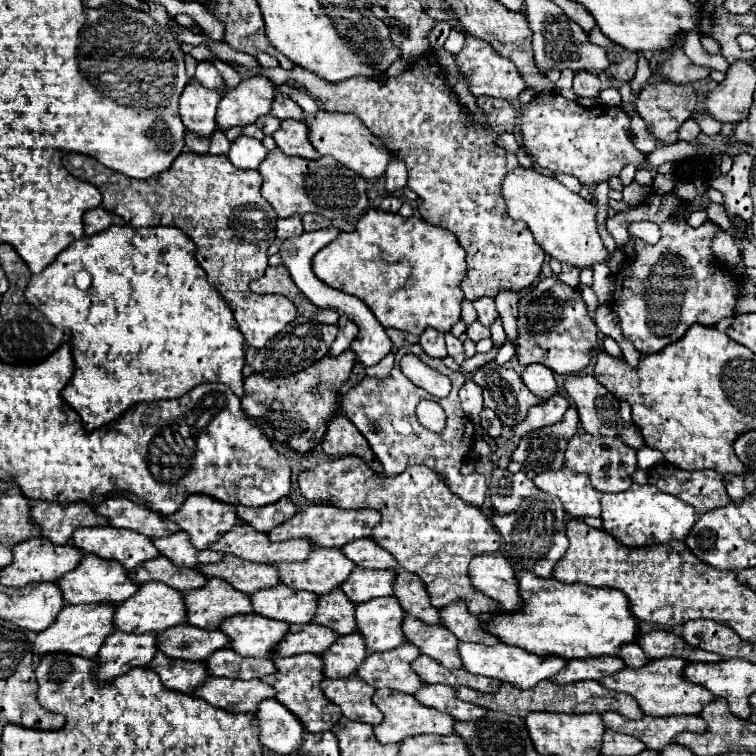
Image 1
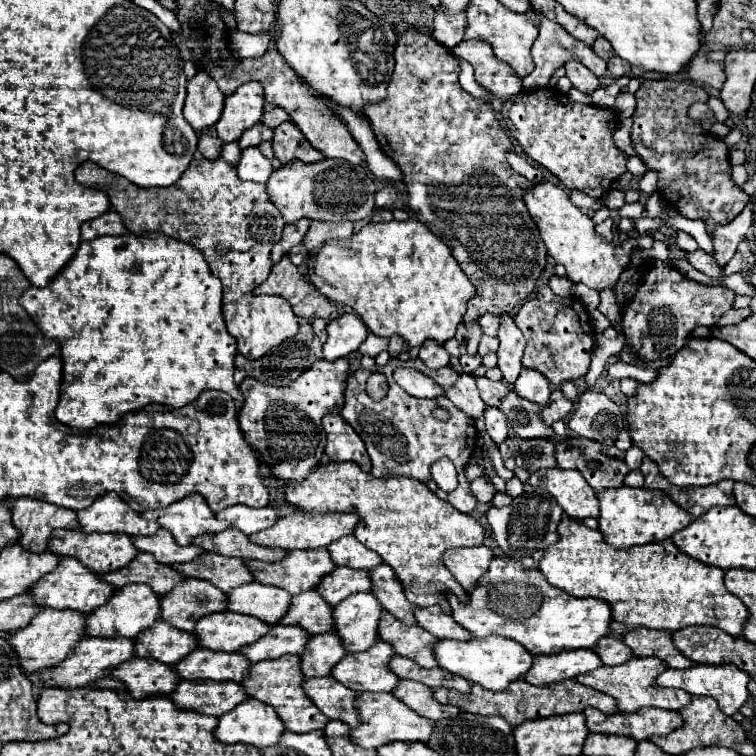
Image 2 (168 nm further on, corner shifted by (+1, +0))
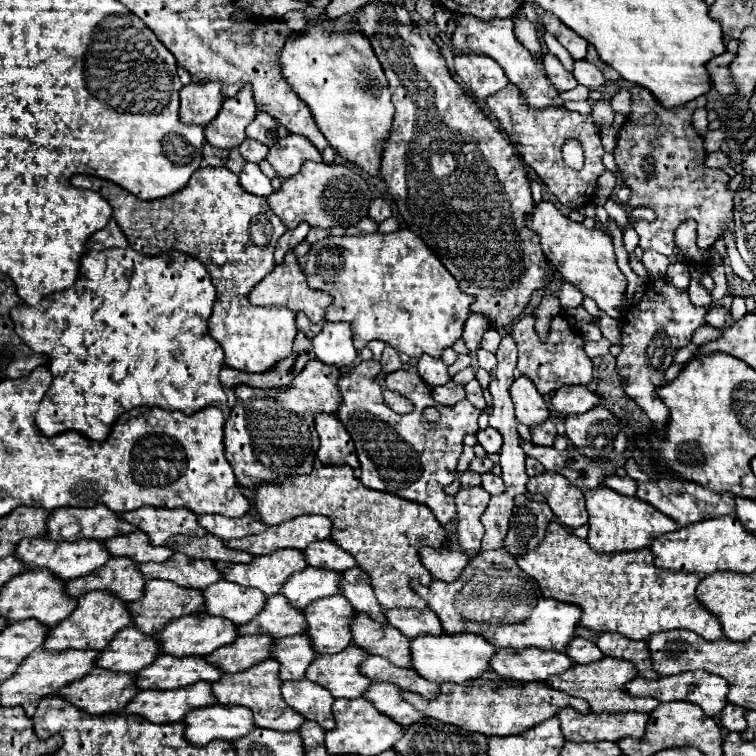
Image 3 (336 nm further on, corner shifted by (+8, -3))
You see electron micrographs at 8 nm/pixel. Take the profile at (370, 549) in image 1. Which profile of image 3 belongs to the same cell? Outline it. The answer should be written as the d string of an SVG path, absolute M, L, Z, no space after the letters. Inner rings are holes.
M330 538L326 540L316 540L304 550L304 556L310 566L314 568L326 568L334 572L346 572L348 568L356 566L356 560L348 556L338 544L332 544Z

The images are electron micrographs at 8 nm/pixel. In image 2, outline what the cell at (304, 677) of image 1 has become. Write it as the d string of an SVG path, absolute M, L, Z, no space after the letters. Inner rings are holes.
M283 655L279 659L267 659L267 661L259 661L259 663L251 665L249 675L241 681L241 685L251 699L271 705L277 711L283 725L287 729L291 729L293 733L307 733L313 729L323 729L323 725L327 725L329 719L323 713L319 713L319 709L313 705L313 701L303 693L301 677L303 675L299 671L299 657Z

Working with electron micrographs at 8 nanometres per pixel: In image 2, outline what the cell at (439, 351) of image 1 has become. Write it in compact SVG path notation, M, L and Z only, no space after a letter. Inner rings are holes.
M425 341L423 347L421 347L421 353L419 353L419 359L429 367L429 369L441 369L441 367L447 367L449 365L449 353L437 345L435 341Z

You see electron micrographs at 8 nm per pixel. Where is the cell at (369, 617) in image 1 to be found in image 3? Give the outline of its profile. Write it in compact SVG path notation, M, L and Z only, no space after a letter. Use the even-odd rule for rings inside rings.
M342 594L312 602L304 614L308 620L308 636L318 654L336 654L352 644L350 624L356 610Z

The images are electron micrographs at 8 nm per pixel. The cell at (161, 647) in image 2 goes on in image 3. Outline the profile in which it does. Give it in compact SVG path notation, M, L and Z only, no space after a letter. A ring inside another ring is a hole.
M128 626L120 630L112 644L104 648L100 660L96 660L102 668L112 668L112 672L128 672L136 674L148 664L152 664L160 654L160 642L136 626Z

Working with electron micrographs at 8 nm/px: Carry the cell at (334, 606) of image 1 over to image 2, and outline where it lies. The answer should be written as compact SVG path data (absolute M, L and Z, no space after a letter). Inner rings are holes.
M299 593L291 597L289 611L279 619L279 625L299 625L309 635L333 631L331 605L317 593Z

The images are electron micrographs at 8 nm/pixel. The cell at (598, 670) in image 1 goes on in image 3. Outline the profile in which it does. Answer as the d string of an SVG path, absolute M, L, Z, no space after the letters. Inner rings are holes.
M500 648L492 658L490 668L502 678L510 678L516 682L544 682L548 676L562 674L572 668L572 658L562 652L546 652L546 650L508 650Z

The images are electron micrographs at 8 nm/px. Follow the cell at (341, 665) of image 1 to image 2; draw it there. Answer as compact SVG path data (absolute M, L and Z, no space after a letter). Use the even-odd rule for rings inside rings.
M335 633L311 635L301 653L301 673L305 677L325 677L343 653L345 649L339 645L339 637L335 637Z

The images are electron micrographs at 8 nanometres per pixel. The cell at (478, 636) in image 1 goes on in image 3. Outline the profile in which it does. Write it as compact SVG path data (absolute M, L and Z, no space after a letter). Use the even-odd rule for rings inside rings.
M396 608L396 610L384 610L384 614L388 622L408 638L416 638L420 634L432 634L432 636L444 634L444 630L440 628L440 618L430 608L428 610Z

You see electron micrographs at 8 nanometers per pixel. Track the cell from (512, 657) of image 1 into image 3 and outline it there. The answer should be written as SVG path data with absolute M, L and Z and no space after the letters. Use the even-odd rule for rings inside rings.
M444 634L444 636L416 636L410 642L412 668L430 682L456 682L470 684L490 670L490 660L496 654L496 646L488 644L484 636L476 634Z

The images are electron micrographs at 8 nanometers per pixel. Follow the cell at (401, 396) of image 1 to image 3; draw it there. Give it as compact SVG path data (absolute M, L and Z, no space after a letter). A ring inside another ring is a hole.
M374 360L360 362L338 380L342 402L336 416L354 440L362 468L360 482L368 488L392 492L406 500L426 504L442 524L448 524L456 516L456 504L454 496L446 494L444 488L454 482L456 464L464 448L464 436L478 432L480 412L468 400L462 400L454 406L436 406L432 388L424 384L416 370L390 372L384 376L384 382L372 380L372 376L380 370L380 364ZM384 388L398 392L400 396L410 400L414 410L410 414L396 414L384 402ZM426 406L436 406L440 410L440 420L436 424L428 422L422 416L422 410Z

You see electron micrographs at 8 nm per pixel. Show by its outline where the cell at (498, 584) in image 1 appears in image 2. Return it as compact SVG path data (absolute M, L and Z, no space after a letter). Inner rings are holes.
M475 545L467 549L449 549L443 553L443 565L461 583L463 589L473 589L475 581L489 569L493 551L485 545Z

